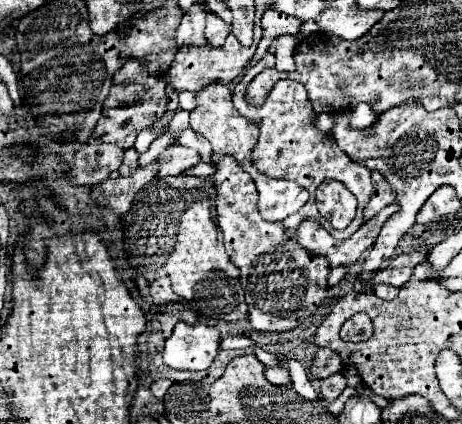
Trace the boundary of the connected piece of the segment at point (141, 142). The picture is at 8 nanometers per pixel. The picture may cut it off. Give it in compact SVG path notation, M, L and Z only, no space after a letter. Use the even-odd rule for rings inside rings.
M152 126L140 130L140 134L138 134L138 138L136 138L135 141L135 148L139 155L148 150L149 146L154 141L154 138L156 138L156 130L154 130Z

